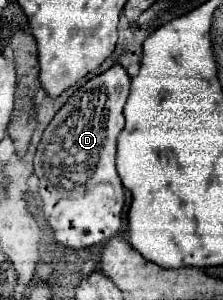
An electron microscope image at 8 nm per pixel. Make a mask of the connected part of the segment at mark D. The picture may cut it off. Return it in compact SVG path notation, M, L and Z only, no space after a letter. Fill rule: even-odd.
M113 65L101 75L95 75L67 99L67 103L59 109L59 113L47 125L43 139L37 147L35 175L41 181L47 181L47 183L39 183L43 215L51 225L51 229L55 231L55 241L65 247L71 247L71 249L91 247L95 243L111 239L121 229L125 189L115 169L115 157L117 157L117 137L125 127L123 107L129 97L129 89L131 89L131 77L127 75L123 65Z

